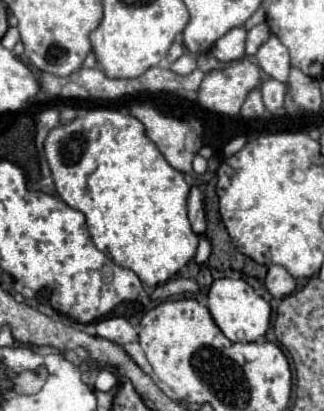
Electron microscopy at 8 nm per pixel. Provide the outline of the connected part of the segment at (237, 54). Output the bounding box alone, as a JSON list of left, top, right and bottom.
[211,27,247,63]

